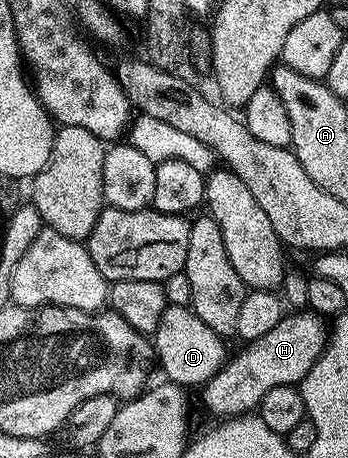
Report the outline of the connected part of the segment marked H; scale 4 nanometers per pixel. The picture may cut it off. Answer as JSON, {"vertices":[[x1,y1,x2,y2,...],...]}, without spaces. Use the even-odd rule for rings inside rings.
{"vertices":[[301,309,295,315,283,314,280,325,276,325,264,337,249,340,238,352,231,354,220,370,201,388,202,403,214,415,219,415,219,420,233,419,235,416,251,414,264,401,264,393,276,389,276,385,289,387,301,384,303,377,316,365,323,348,326,347,328,338,328,323,321,315,315,315,309,309]]}

